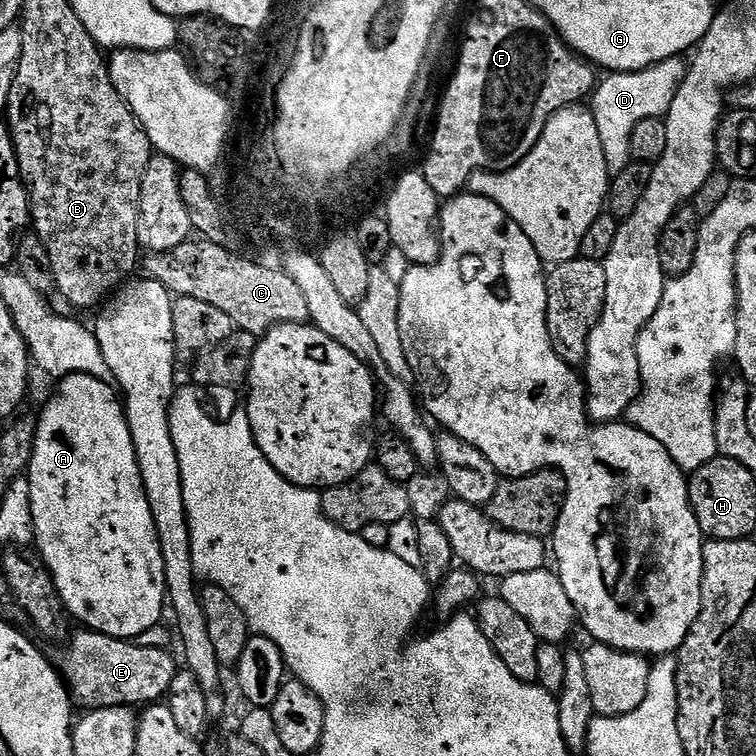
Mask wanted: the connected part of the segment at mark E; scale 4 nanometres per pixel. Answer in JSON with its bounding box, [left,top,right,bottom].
[58,630,178,709]

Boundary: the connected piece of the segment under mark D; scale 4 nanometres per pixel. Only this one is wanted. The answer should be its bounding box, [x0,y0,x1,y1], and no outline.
[590,56,689,174]

